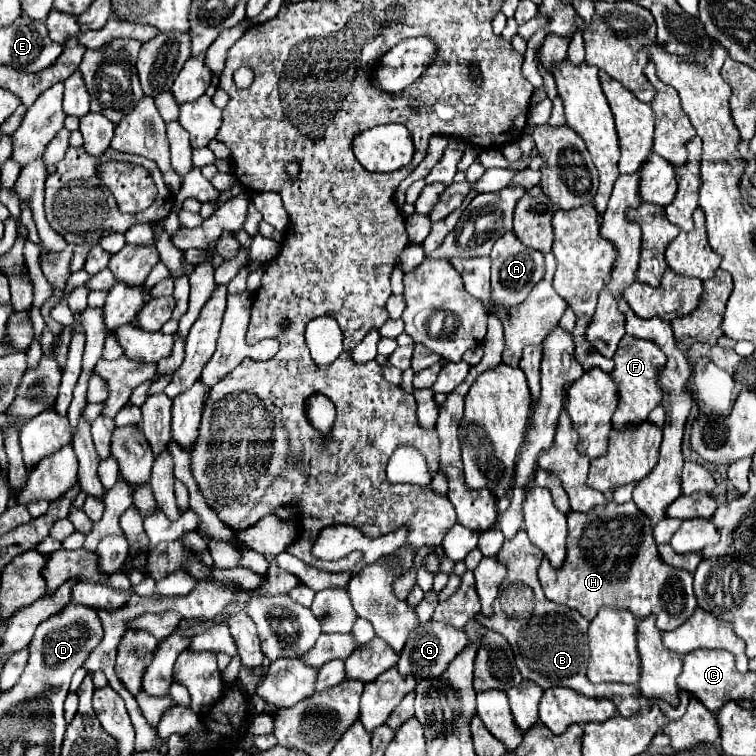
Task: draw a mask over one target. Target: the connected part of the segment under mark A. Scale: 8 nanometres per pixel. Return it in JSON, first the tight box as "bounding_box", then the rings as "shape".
{"bounding_box":[491,232,545,304],"shape":[[[505,232],[491,250],[491,292],[493,292],[493,304],[521,304],[531,288],[543,278],[545,274],[545,258],[541,252],[533,248],[525,248],[517,240],[513,232]]]}

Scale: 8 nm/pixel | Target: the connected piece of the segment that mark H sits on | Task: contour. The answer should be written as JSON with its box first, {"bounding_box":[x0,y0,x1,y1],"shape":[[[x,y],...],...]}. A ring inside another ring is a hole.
{"bounding_box":[539,502,697,632],"shape":[[[609,502],[607,506],[593,508],[589,512],[569,512],[569,534],[567,534],[567,560],[561,568],[551,568],[549,560],[543,558],[539,566],[539,582],[543,586],[543,592],[549,600],[557,604],[571,606],[581,612],[587,620],[593,620],[601,606],[621,606],[633,612],[635,618],[645,618],[649,614],[655,614],[659,618],[659,630],[667,632],[677,626],[681,626],[697,608],[695,592],[693,592],[693,574],[681,568],[667,566],[659,552],[657,542],[653,538],[653,528],[649,518],[635,506],[635,502],[615,504]],[[599,516],[615,516],[609,522],[599,522]]]}

